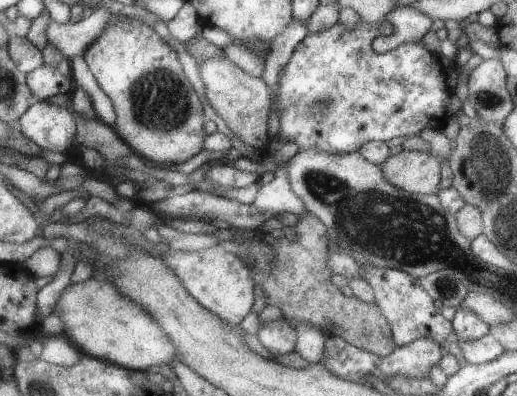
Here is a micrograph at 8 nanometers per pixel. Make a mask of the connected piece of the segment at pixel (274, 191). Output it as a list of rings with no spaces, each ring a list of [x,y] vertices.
[[[287,162],[278,165],[273,171],[269,184],[258,188],[254,204],[262,213],[278,214],[289,211],[303,216],[307,209],[302,200],[292,190],[287,176]]]

